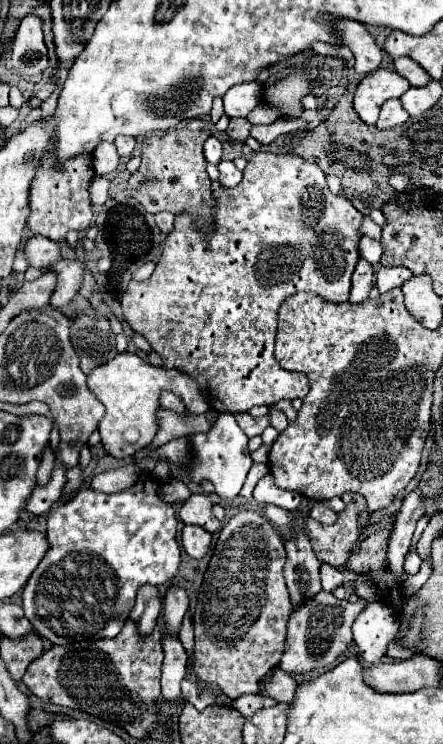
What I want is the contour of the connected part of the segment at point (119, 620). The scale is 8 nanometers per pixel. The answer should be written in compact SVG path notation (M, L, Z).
M142 473L128 491L106 495L84 489L64 505L60 503L56 509L50 509L46 531L50 549L22 591L26 617L42 639L48 639L54 645L68 645L72 641L116 637L134 607L138 587L144 583L162 585L178 573L180 547L176 543L176 509L160 501L158 493L158 481L154 481L152 475Z

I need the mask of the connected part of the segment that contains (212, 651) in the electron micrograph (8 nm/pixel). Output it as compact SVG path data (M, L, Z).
M240 509L220 531L220 537L218 537L218 543L216 543L216 549L214 549L214 555L210 559L210 565L204 573L204 581L200 585L200 593L198 593L198 603L196 603L196 611L194 611L194 635L196 635L196 645L194 645L194 675L198 681L204 681L204 683L210 683L210 685L216 685L228 699L238 699L240 695L244 693L254 693L258 695L260 693L260 687L258 683L280 663L280 657L284 653L284 641L286 641L286 625L288 625L288 617L292 613L292 603L290 603L290 597L288 597L288 589L286 589L286 583L284 583L284 573L282 573L282 567L284 567L284 561L286 561L286 553L284 553L284 543L278 535L278 531L274 531L272 523L262 517L260 513L256 511L250 511L250 509Z

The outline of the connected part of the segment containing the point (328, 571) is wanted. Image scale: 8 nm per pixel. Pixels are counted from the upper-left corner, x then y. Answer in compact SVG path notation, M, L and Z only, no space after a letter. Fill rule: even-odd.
M322 563L320 575L322 575L322 589L324 591L334 591L336 587L344 585L344 575L336 567L330 567L330 565Z

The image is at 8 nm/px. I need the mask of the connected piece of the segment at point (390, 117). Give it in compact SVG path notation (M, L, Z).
M390 99L382 105L382 111L380 111L380 117L376 121L376 127L378 129L390 129L390 127L396 127L396 125L402 125L404 121L408 121L408 113L406 109L402 107L402 103L398 99Z

